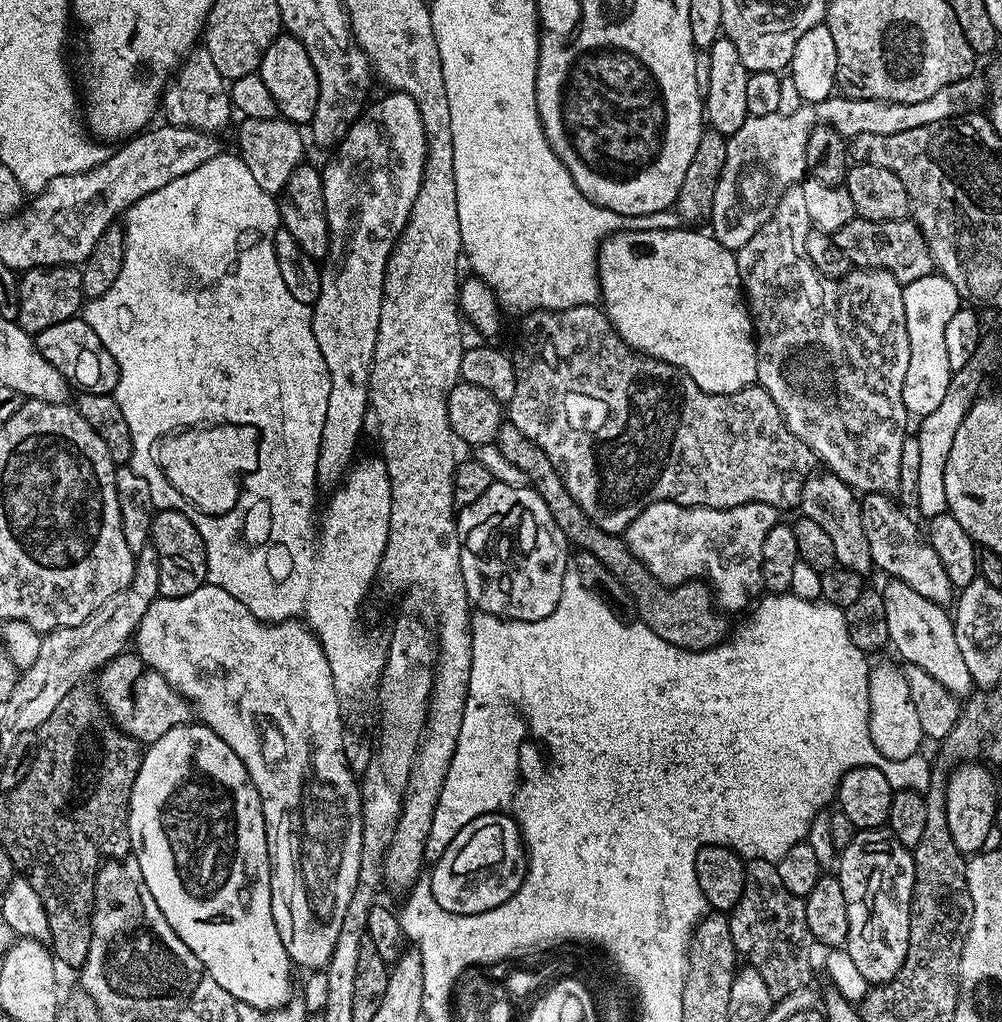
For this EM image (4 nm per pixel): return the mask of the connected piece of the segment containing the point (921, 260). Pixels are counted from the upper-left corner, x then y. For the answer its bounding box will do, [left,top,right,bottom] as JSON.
[831,218,934,284]

